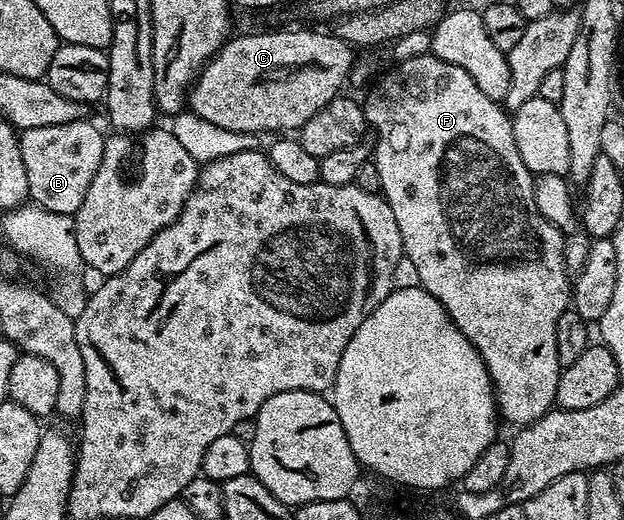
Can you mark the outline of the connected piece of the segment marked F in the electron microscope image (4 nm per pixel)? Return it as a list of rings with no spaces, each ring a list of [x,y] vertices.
[[[432,52],[412,56],[408,60],[397,63],[393,68],[395,70],[388,71],[382,79],[379,77],[365,91],[367,94],[366,98],[364,97],[369,129],[378,137],[375,142],[372,142],[372,160],[376,164],[376,172],[380,172],[382,185],[380,193],[392,208],[392,216],[396,216],[396,224],[400,227],[402,253],[405,258],[412,260],[412,264],[416,264],[416,272],[420,275],[420,286],[432,296],[436,296],[436,300],[440,300],[440,304],[446,309],[456,328],[460,328],[460,332],[468,336],[476,352],[480,352],[494,385],[494,401],[498,404],[499,415],[505,421],[507,418],[514,428],[521,428],[543,418],[555,405],[556,384],[563,368],[557,360],[556,324],[572,302],[572,282],[566,276],[561,251],[564,235],[552,224],[548,224],[548,220],[540,216],[540,208],[536,208],[534,175],[530,173],[524,160],[520,160],[511,115],[499,103],[488,100],[488,96],[480,92],[476,80],[472,80],[472,76],[464,72],[464,68],[450,70],[448,60],[440,60]]]

